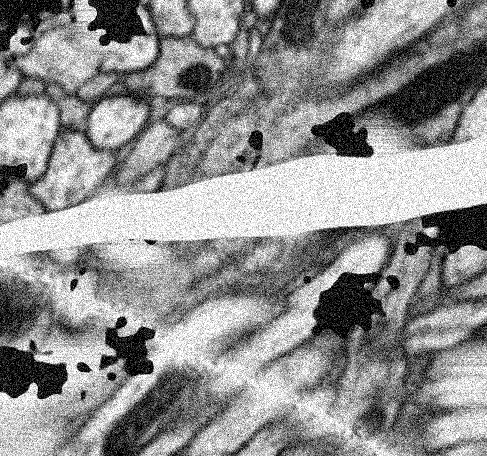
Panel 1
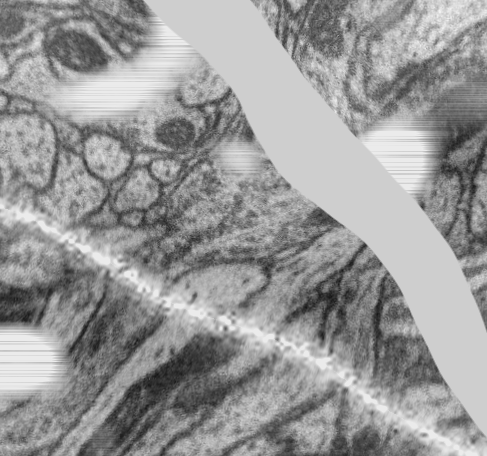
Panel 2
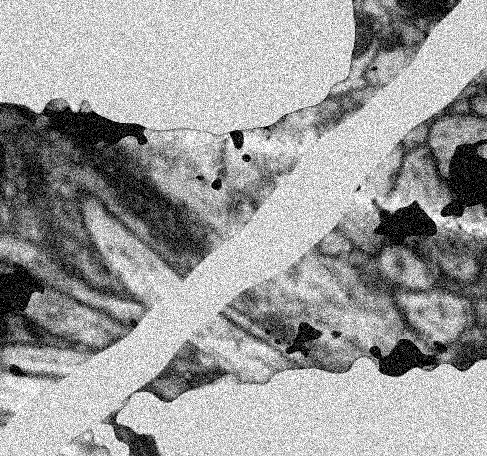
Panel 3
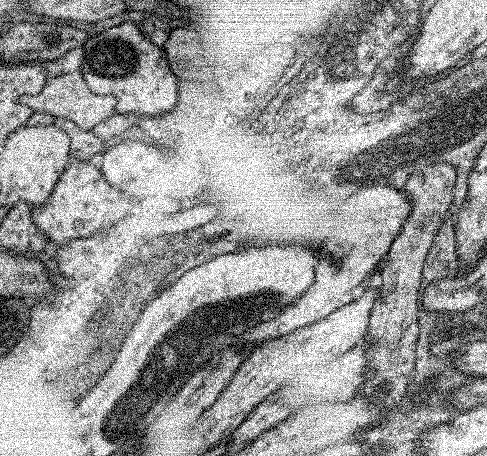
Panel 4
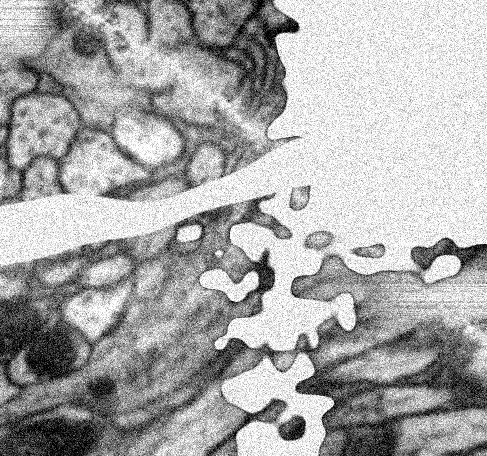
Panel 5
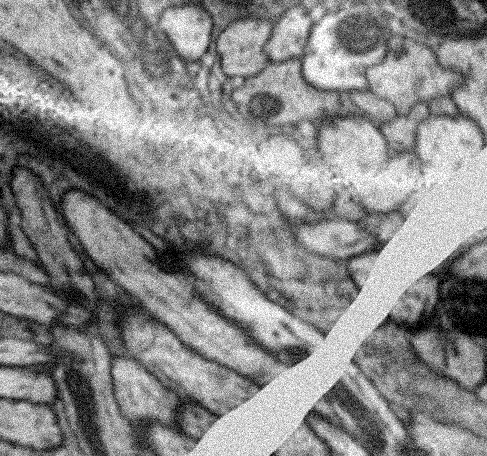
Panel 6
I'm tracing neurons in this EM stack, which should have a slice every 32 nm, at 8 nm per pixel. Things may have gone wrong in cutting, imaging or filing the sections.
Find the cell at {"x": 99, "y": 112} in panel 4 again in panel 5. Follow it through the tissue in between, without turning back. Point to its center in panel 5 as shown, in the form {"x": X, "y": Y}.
{"x": 77, "y": 58}

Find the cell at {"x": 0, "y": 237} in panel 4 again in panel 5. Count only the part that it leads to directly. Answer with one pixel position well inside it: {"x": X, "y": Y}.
{"x": 41, "y": 189}

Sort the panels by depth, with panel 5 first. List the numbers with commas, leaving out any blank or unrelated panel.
5, 3, 6, 1, 2, 4

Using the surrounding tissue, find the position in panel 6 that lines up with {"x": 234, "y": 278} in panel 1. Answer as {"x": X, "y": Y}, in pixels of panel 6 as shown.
{"x": 206, "y": 229}

